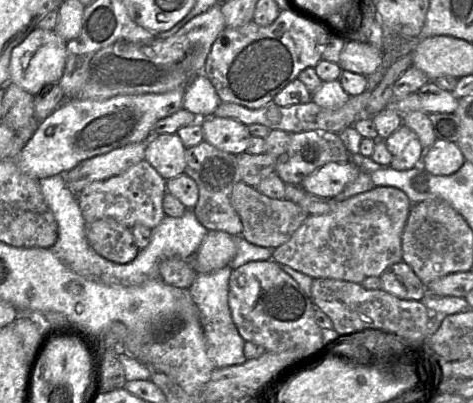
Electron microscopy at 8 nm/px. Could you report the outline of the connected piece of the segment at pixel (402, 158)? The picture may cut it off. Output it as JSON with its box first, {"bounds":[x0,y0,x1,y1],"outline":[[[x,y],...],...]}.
{"bounds":[384,124,426,171],"outline":[[[403,124],[384,141],[392,155],[392,168],[405,171],[421,164],[426,149],[417,134],[406,125]]]}

